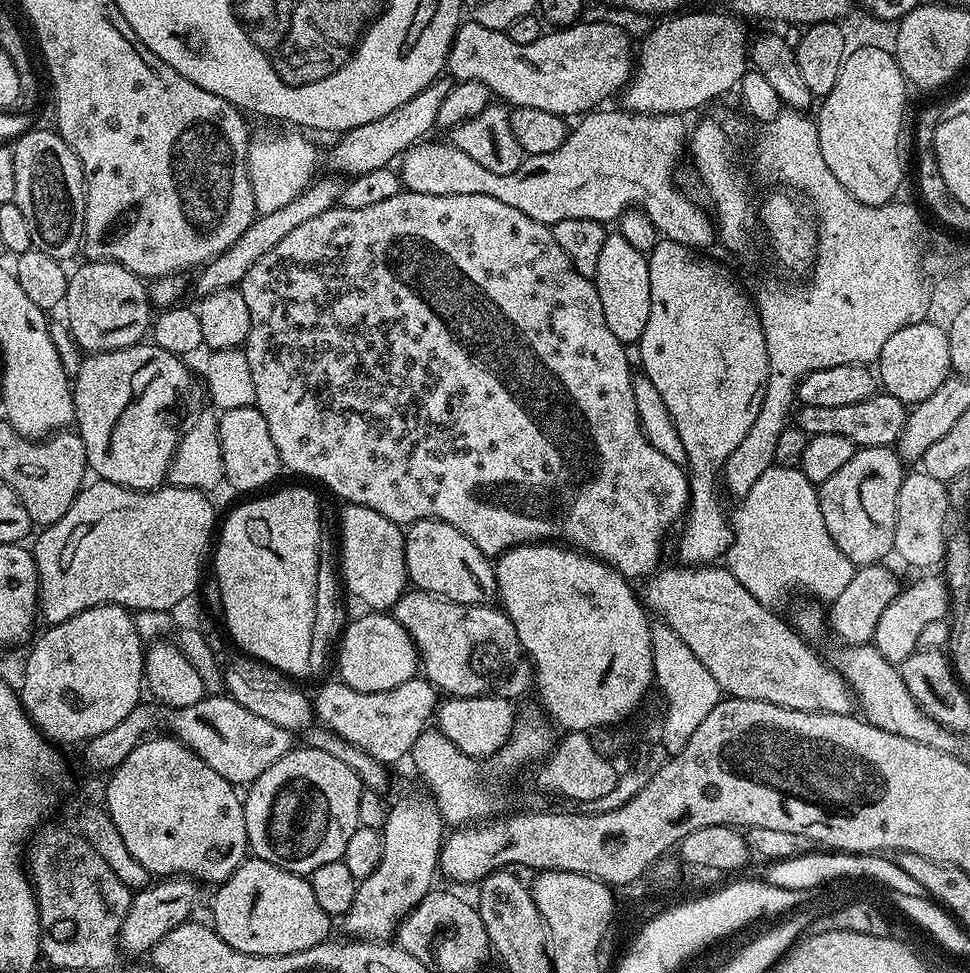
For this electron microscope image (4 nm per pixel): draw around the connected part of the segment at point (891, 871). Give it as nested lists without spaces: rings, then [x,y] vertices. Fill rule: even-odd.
[[[818,850],[799,856],[798,858],[784,859],[769,863],[762,873],[763,879],[780,888],[788,889],[813,889],[825,885],[828,881],[855,880],[866,878],[876,880],[890,888],[891,893],[900,893],[918,897],[929,897],[927,889],[917,882],[913,876],[902,869],[891,857],[879,853],[849,853],[839,850]]]

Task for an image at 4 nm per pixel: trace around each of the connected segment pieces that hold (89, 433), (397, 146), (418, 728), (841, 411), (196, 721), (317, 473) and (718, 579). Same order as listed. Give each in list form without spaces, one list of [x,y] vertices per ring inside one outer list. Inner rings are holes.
[[[151,342],[85,355],[74,375],[75,427],[86,446],[89,469],[123,488],[161,487],[180,443],[176,407],[192,392],[192,372],[179,356]]]
[[[437,78],[430,86],[426,86],[410,102],[402,102],[398,110],[390,110],[390,114],[382,114],[374,122],[366,122],[366,126],[354,126],[348,132],[339,137],[340,140],[332,149],[326,152],[327,171],[332,174],[339,174],[344,178],[361,176],[367,172],[373,172],[379,168],[387,168],[397,158],[403,157],[408,149],[425,139],[428,131],[436,128],[438,110],[450,94],[453,81],[448,78]]]
[[[423,678],[407,680],[402,686],[394,686],[394,690],[381,692],[359,692],[349,684],[335,683],[322,685],[320,693],[314,696],[315,719],[385,766],[396,764],[411,753],[442,700],[435,685]]]
[[[874,394],[862,402],[850,406],[810,406],[803,405],[801,412],[794,416],[794,424],[811,438],[822,434],[838,434],[850,438],[857,449],[886,448],[895,445],[900,439],[904,423],[908,421],[909,409],[898,398],[887,394]]]
[[[206,694],[194,702],[194,706],[173,708],[167,714],[167,731],[187,748],[194,750],[202,762],[213,767],[234,786],[251,785],[270,765],[278,762],[278,758],[291,752],[294,747],[293,733],[276,726],[274,722],[266,722],[266,718],[258,718],[258,714],[250,714],[246,706],[227,694]]]
[[[404,190],[399,196],[386,198],[386,202],[374,202],[374,206],[366,206],[363,210],[350,210],[337,206],[326,210],[326,214],[318,218],[310,218],[310,222],[302,222],[302,226],[290,230],[290,234],[286,234],[286,238],[282,238],[282,242],[278,242],[274,250],[270,250],[265,256],[258,258],[254,266],[250,266],[246,278],[238,287],[242,298],[246,298],[246,306],[250,306],[250,334],[243,345],[243,350],[250,362],[250,374],[254,374],[255,407],[259,408],[260,413],[266,418],[266,424],[270,426],[270,436],[274,438],[274,446],[278,446],[280,463],[287,471],[289,468],[300,476],[321,480],[334,495],[341,496],[341,501],[378,510],[378,514],[390,518],[401,526],[422,519],[450,522],[450,526],[462,530],[462,534],[466,534],[466,538],[470,538],[470,542],[474,542],[474,546],[478,546],[478,550],[482,550],[482,554],[489,558],[498,558],[521,542],[563,541],[565,545],[575,546],[579,551],[595,556],[602,563],[621,572],[626,578],[647,577],[657,567],[656,539],[688,511],[688,473],[681,465],[670,461],[665,454],[648,444],[639,422],[638,410],[635,409],[632,389],[634,368],[628,362],[625,345],[621,344],[618,338],[614,338],[614,334],[610,334],[610,326],[606,326],[606,318],[602,314],[602,302],[596,293],[595,283],[589,277],[576,272],[576,267],[568,260],[568,255],[554,242],[554,234],[549,225],[534,222],[534,218],[526,218],[522,210],[514,206],[506,206],[506,202],[498,202],[498,198],[486,198],[486,194],[435,196]],[[436,330],[444,335],[444,340],[449,346],[444,346],[442,339],[434,338]]]
[[[711,564],[701,566],[675,566],[676,568],[666,568],[664,570],[659,569],[654,575],[651,575],[644,583],[640,594],[641,601],[644,606],[661,621],[665,622],[672,631],[676,632],[684,642],[686,642],[688,648],[694,652],[694,656],[708,668],[710,674],[716,679],[720,686],[721,693],[732,697],[733,699],[740,700],[758,700],[768,701],[774,705],[780,705],[783,708],[802,710],[803,712],[826,712],[826,713],[849,713],[851,711],[850,705],[853,705],[853,697],[851,695],[851,688],[848,682],[844,680],[840,672],[836,671],[835,667],[832,667],[822,662],[821,658],[812,650],[809,641],[805,640],[797,629],[789,622],[785,622],[773,612],[767,605],[762,604],[740,584],[738,578],[734,577],[727,567]],[[836,688],[844,688],[844,696],[840,696],[840,692],[836,692]]]

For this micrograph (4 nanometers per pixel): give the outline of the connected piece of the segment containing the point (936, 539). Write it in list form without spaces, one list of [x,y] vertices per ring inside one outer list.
[[[923,470],[909,471],[898,490],[896,525],[894,526],[895,555],[900,555],[912,568],[932,570],[944,559],[946,525],[950,520],[950,492],[945,481],[930,478]]]

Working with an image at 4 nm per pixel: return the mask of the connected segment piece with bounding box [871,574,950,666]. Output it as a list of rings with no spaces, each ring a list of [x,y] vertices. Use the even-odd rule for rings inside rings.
[[[924,574],[921,580],[916,580],[908,589],[900,590],[895,598],[882,610],[882,616],[877,622],[871,643],[890,663],[899,666],[902,661],[917,651],[921,643],[920,635],[931,626],[935,620],[943,621],[949,615],[948,588],[943,579],[936,574]]]

